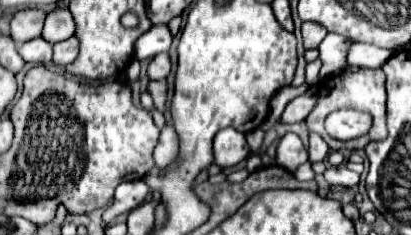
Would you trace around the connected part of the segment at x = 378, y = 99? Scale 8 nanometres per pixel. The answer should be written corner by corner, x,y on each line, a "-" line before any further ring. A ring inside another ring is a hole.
359,68
355,72
349,72
349,70
343,70
335,76
329,76
325,80
321,80
317,84
317,102
315,102
315,108
311,110
311,114
307,116
307,128
311,132
317,132
325,138
325,142
329,144
331,150
341,150
341,148
347,148
347,150
357,150
357,148
365,148
369,142
373,140
383,140
387,138
387,126
385,126
385,74
381,68
375,68
375,70
369,70
369,68
-
341,108
353,108
353,110
361,110
361,112
367,112
371,118
373,118
373,124
369,128
367,134
359,136
359,138
353,138
353,140
335,140
327,134
323,122
325,118
333,112
333,110
341,110

